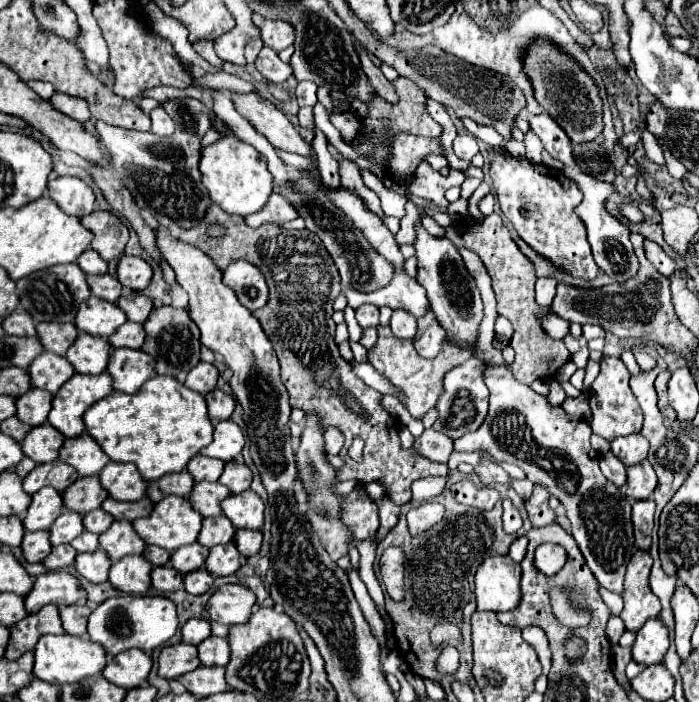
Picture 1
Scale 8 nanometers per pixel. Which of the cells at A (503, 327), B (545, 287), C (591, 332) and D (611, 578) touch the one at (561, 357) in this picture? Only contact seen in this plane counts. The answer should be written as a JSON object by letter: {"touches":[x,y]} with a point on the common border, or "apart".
{"A":{"touches":[509,322]},"B":{"touches":[535,299]},"C":"apart","D":{"touches":[516,377]}}

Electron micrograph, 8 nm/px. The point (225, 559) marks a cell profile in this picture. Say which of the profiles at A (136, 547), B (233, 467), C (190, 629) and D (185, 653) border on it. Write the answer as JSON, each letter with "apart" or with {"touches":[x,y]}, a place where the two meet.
{"A":"apart","B":"apart","C":"apart","D":"apart"}

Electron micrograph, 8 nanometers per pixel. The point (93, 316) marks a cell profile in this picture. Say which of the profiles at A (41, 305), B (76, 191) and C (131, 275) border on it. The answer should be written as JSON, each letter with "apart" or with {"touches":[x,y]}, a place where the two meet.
{"A":{"touches":[79,307]},"B":"apart","C":"apart"}

